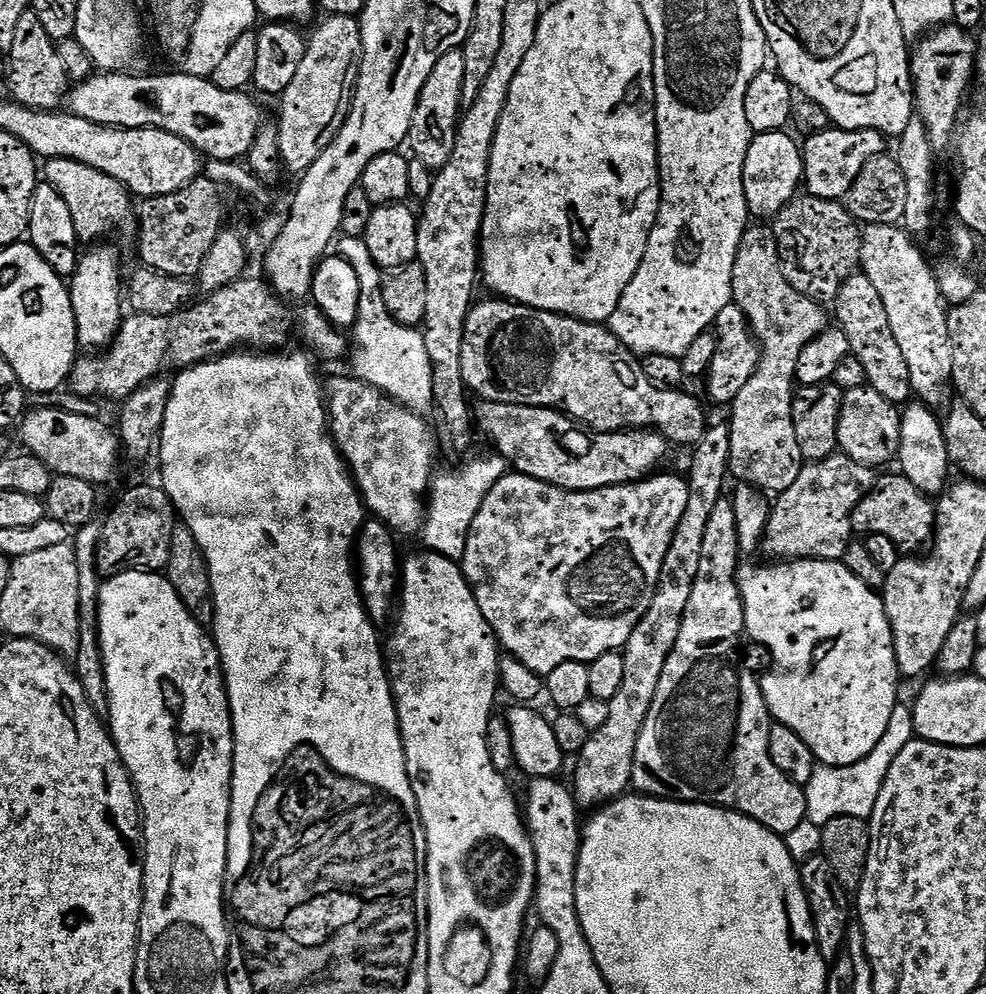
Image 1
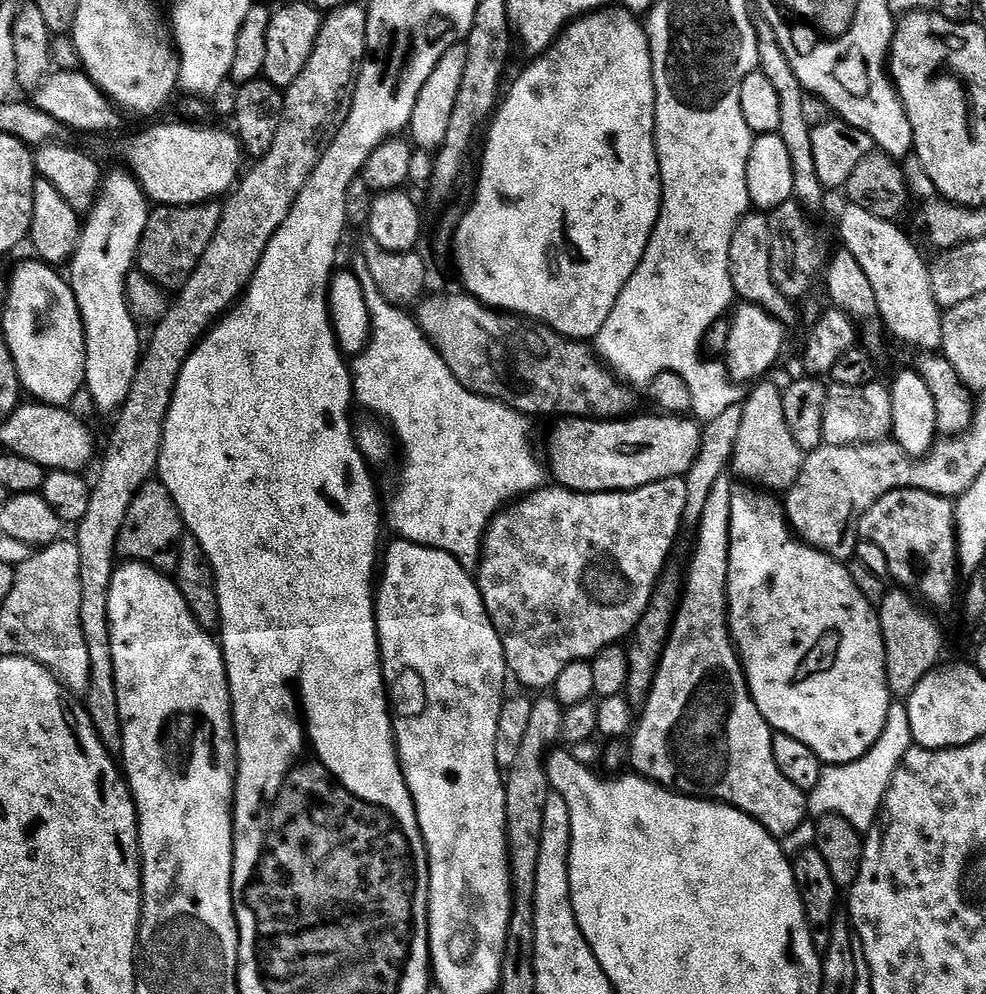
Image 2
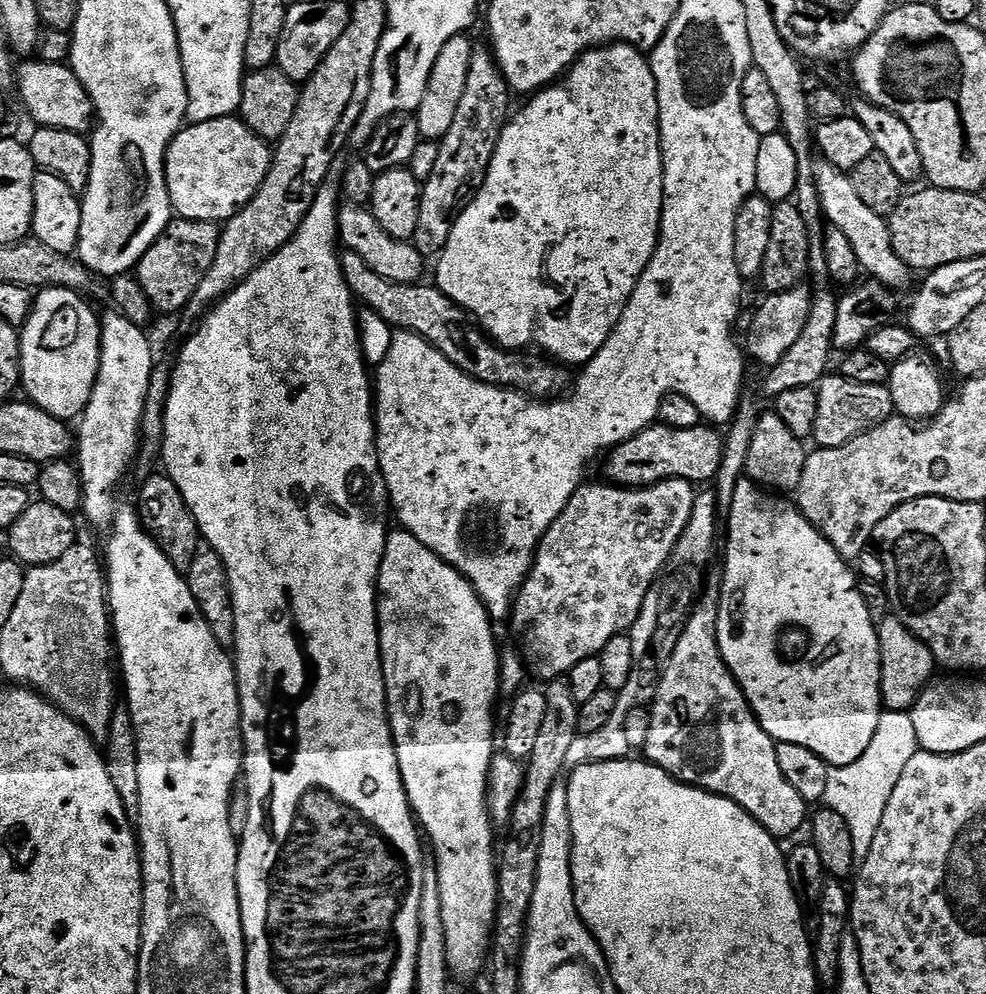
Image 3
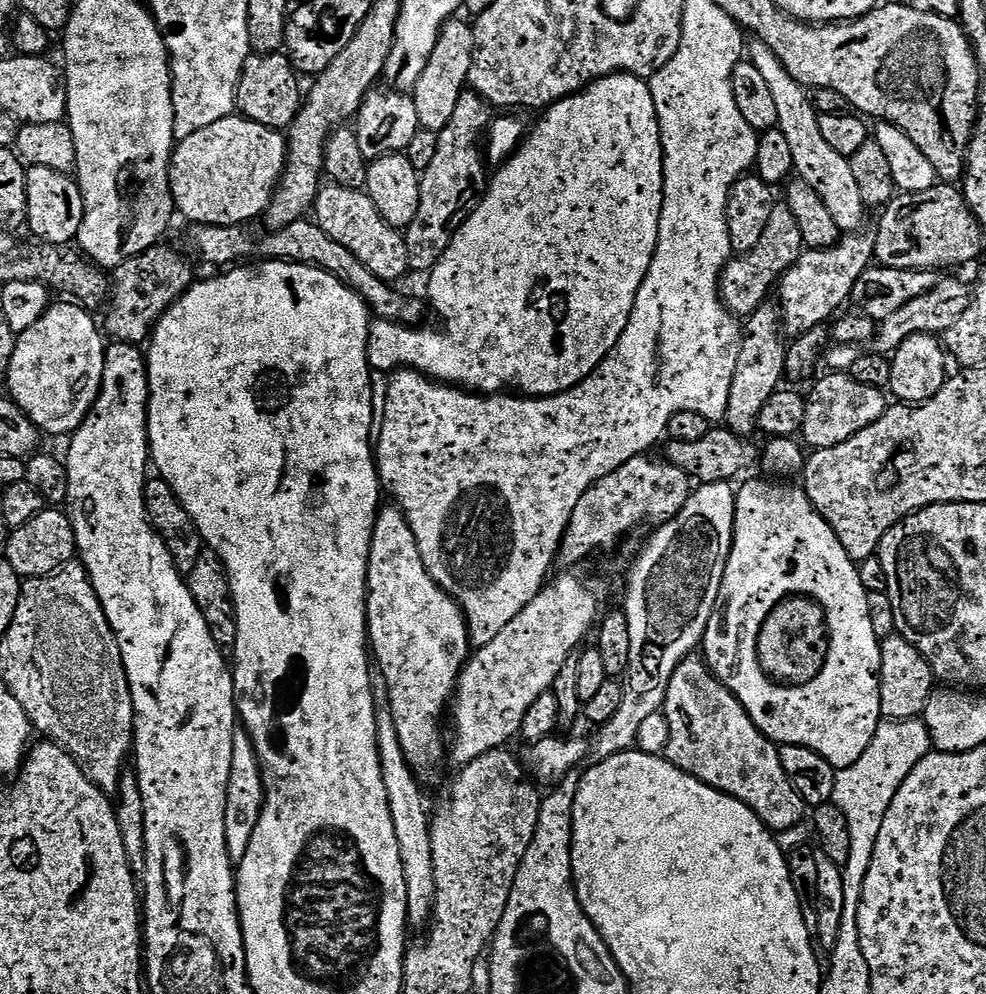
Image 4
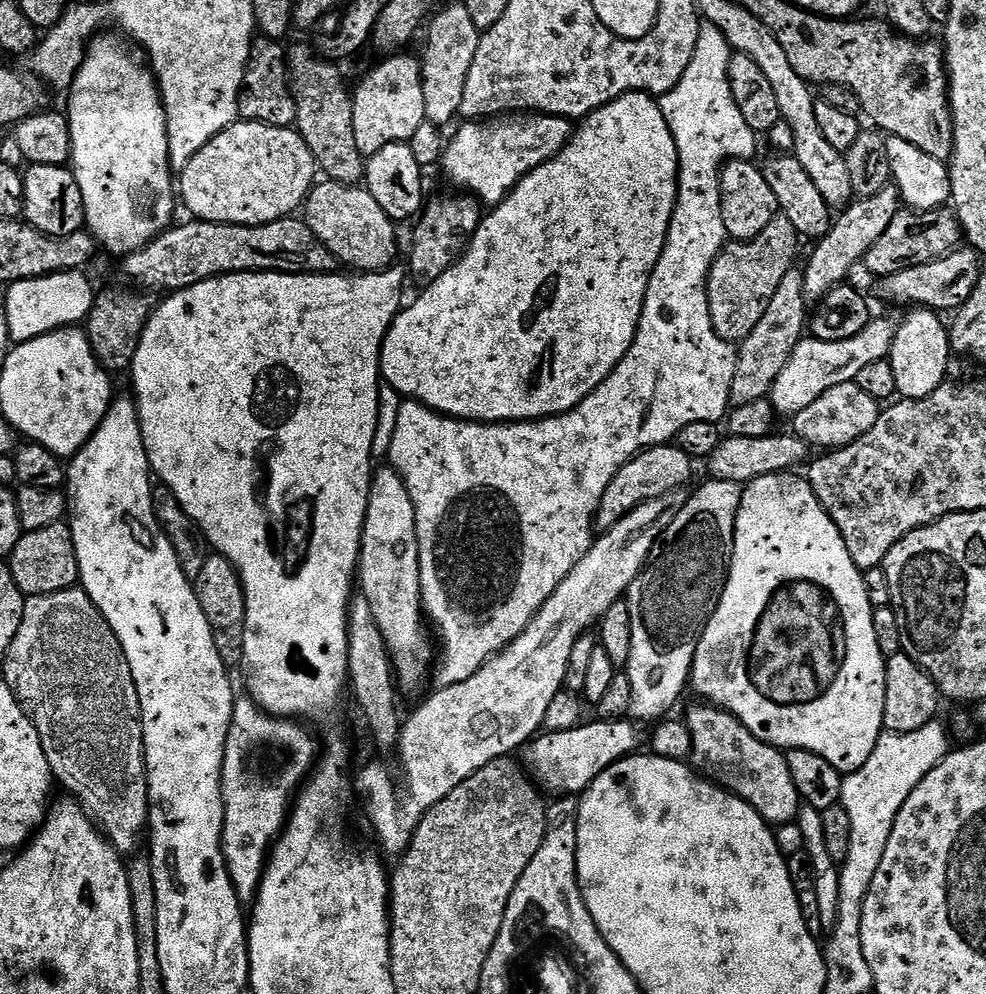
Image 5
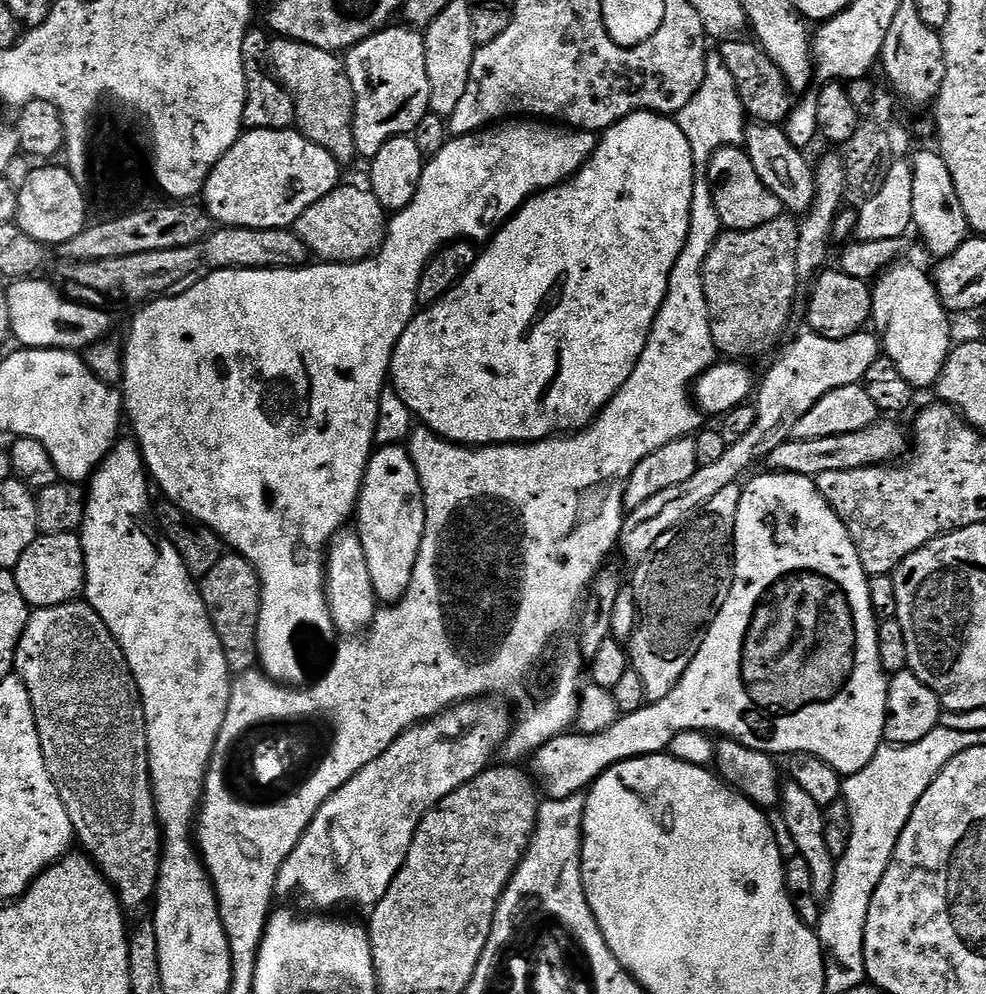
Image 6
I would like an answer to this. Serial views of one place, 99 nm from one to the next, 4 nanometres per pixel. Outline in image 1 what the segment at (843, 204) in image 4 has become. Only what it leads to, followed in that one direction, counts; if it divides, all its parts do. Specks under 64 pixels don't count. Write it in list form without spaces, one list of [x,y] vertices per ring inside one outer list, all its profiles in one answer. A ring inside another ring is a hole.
[[[869,224],[862,235],[862,272],[870,278],[870,282],[874,282],[878,294],[882,294],[890,327],[894,329],[894,339],[906,357],[906,366],[910,366],[913,397],[930,409],[943,409],[953,391],[954,346],[950,342],[948,308],[944,295],[940,293],[933,265],[928,265],[927,258],[920,253],[919,246],[903,227]]]

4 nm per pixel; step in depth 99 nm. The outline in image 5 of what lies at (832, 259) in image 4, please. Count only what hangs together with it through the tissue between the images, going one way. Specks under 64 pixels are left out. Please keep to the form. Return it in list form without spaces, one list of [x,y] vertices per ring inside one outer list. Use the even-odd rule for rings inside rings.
[[[895,186],[883,188],[865,200],[857,199],[843,209],[844,212],[835,217],[832,229],[825,234],[824,239],[815,245],[816,248],[804,268],[804,292],[809,301],[819,302],[824,299],[828,291],[837,288],[839,284],[849,279],[848,275],[863,261],[865,254],[886,234],[886,226],[894,222],[894,218],[902,210],[900,191]]]

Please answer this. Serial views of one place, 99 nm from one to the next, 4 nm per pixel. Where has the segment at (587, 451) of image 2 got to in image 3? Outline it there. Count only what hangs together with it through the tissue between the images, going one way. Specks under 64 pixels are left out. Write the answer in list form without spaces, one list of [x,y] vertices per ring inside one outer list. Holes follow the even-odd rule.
[[[657,422],[611,449],[603,461],[604,472],[613,485],[621,488],[647,488],[664,480],[689,480],[694,486],[704,486],[700,484],[715,481],[722,466],[725,437],[715,431],[719,432],[712,426],[676,429]]]

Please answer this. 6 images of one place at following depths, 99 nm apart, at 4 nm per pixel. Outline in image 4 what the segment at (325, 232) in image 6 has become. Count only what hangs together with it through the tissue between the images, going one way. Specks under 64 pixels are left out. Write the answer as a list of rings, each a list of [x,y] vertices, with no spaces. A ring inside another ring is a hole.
[[[329,183],[321,187],[316,195],[314,205],[314,219],[330,238],[342,242],[370,274],[374,274],[380,280],[397,282],[404,275],[409,275],[408,266],[408,241],[405,233],[399,228],[391,228],[378,214],[378,206],[368,196],[367,191],[354,188],[343,188],[341,184]]]

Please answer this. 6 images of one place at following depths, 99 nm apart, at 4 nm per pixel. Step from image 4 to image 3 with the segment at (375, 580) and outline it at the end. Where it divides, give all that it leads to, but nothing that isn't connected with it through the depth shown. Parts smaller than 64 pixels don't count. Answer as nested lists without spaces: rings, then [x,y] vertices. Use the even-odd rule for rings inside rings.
[[[396,530],[391,533],[384,547],[384,557],[380,563],[380,573],[376,579],[376,625],[380,627],[380,661],[384,671],[384,685],[388,699],[388,725],[392,727],[392,745],[396,747],[396,757],[400,767],[400,777],[408,795],[408,804],[412,807],[415,819],[422,829],[423,835],[428,835],[432,843],[432,852],[436,873],[438,874],[438,890],[442,896],[442,930],[446,936],[446,958],[448,971],[453,977],[476,976],[485,971],[486,961],[490,956],[492,934],[496,927],[496,869],[498,867],[497,853],[492,852],[492,828],[494,821],[488,811],[488,770],[492,765],[494,749],[492,749],[492,707],[496,704],[496,694],[501,693],[500,662],[502,652],[496,649],[496,636],[492,633],[494,621],[488,614],[487,608],[481,602],[480,596],[468,579],[451,568],[438,554],[434,554],[418,538],[409,532]]]

